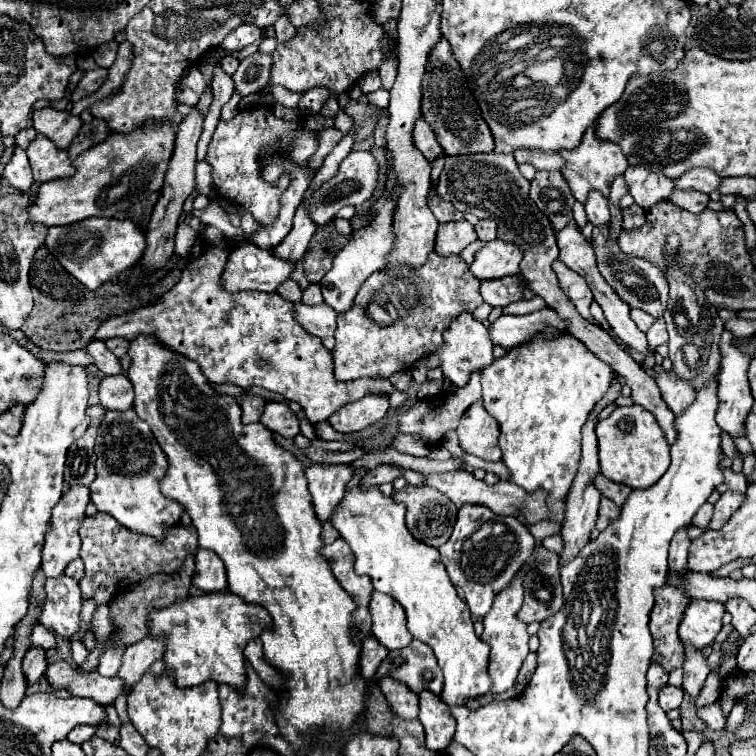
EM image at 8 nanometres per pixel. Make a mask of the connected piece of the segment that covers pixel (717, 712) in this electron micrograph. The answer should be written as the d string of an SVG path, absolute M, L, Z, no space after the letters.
M716 702L706 708L698 708L698 716L704 720L704 724L710 730L722 730L726 726L726 716L722 714L720 704L716 704Z

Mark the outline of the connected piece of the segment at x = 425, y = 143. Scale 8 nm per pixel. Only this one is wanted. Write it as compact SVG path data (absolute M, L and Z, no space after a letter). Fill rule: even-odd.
M420 118L418 124L416 124L416 128L414 128L414 144L416 144L416 148L418 148L430 162L434 162L436 158L444 156L444 150L442 150L440 144L436 142L434 132L432 132L430 126L424 122L424 118Z

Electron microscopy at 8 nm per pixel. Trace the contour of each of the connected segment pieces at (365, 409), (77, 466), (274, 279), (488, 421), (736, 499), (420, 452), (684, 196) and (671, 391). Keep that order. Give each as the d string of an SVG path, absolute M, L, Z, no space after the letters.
M366 394L364 398L346 404L330 416L330 424L338 432L358 432L376 422L380 422L390 408L390 398L386 394Z
M90 406L86 410L86 414L90 416L90 424L88 430L82 438L76 440L76 446L72 446L68 450L68 458L66 458L66 468L64 468L64 482L68 486L90 486L94 480L94 440L96 440L96 430L100 424L100 418L104 416L104 408L98 406Z
M240 242L232 256L228 256L228 266L224 268L224 288L228 288L228 292L276 292L276 288L294 274L296 264L272 254L274 252L256 248L256 244Z
M482 400L472 404L460 418L458 424L460 446L482 460L492 460L492 462L500 460L498 434L500 434L498 422L494 416L486 412Z
M732 490L724 492L720 496L720 500L714 504L714 516L712 516L712 522L710 522L708 528L710 530L722 528L728 522L728 518L740 508L742 502L744 502L744 494L738 494L738 492L732 492Z
M396 434L390 446L396 448L398 452L412 454L412 456L426 456L430 452L430 448L416 434Z
M674 190L674 192L670 194L670 200L672 200L676 206L680 206L680 208L692 212L692 214L700 214L700 212L706 208L706 204L708 204L710 198L708 198L708 194L702 194L702 192L696 192L696 190L692 190L692 192Z
M674 372L658 374L656 384L658 384L660 392L662 392L662 400L668 404L668 408L676 416L680 416L696 398L696 392L692 390L692 386L684 384L678 376L674 376Z

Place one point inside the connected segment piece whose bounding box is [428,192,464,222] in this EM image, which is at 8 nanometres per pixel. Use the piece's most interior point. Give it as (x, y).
(444, 211)

